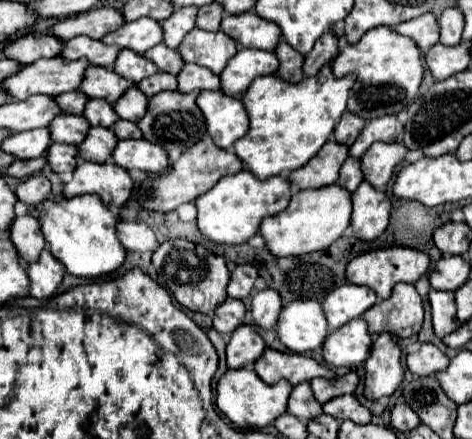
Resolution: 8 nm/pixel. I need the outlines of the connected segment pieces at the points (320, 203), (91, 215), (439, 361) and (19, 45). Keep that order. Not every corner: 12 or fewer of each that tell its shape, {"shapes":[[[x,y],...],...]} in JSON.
{"shapes":[[[337,183],[293,193],[259,233],[275,257],[327,249],[349,227]],[[99,195],[47,201],[41,231],[75,277],[115,273],[119,215]],[[431,343],[407,355],[415,377],[443,371],[451,359]],[[27,33],[7,43],[3,55],[29,65],[57,57],[63,41]]]}

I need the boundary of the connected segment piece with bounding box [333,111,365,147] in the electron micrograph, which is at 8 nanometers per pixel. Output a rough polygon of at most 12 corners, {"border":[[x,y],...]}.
{"border":[[345,111],[333,131],[337,143],[355,143],[365,125]]}

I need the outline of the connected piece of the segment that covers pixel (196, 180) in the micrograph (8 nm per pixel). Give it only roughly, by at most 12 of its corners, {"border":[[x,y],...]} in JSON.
{"border":[[207,135],[151,179],[149,211],[195,201],[243,165]]}

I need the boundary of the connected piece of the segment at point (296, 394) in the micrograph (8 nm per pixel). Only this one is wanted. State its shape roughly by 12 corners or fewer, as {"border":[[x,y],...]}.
{"border":[[309,383],[293,387],[287,411],[311,421],[323,413]]}

